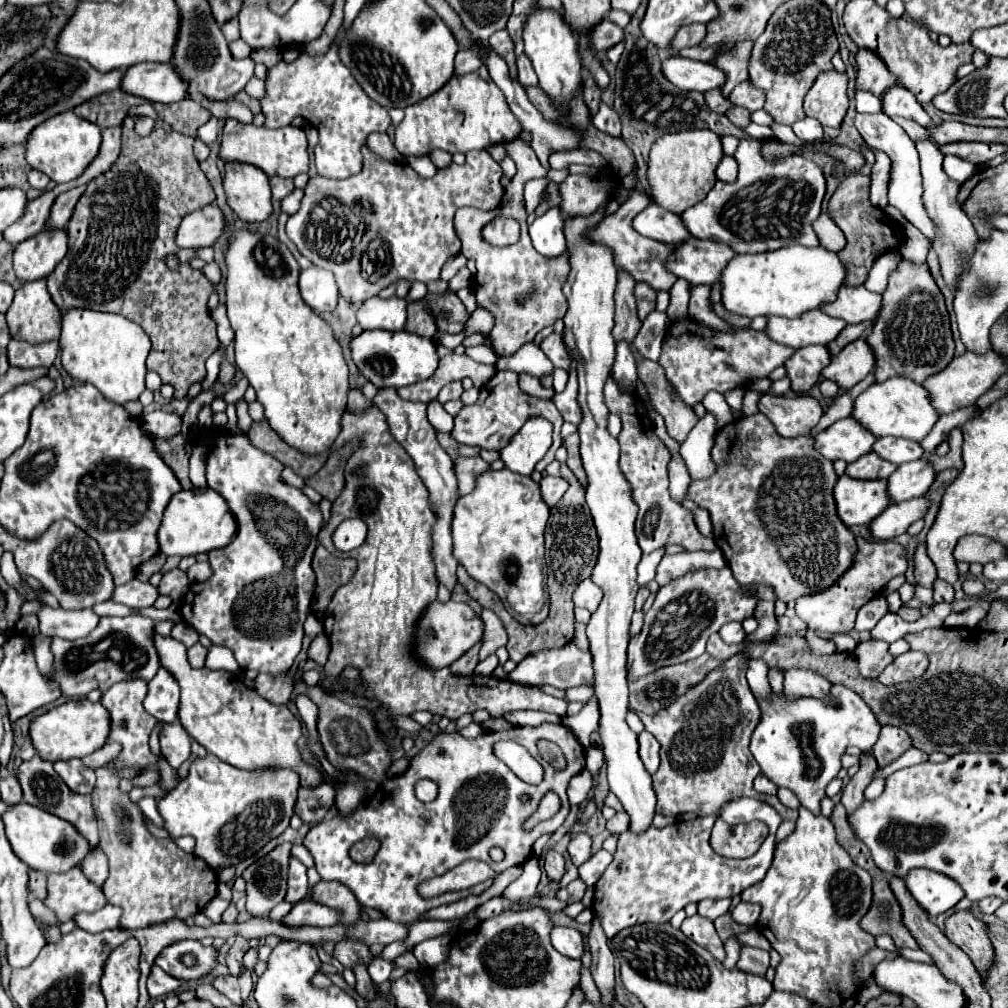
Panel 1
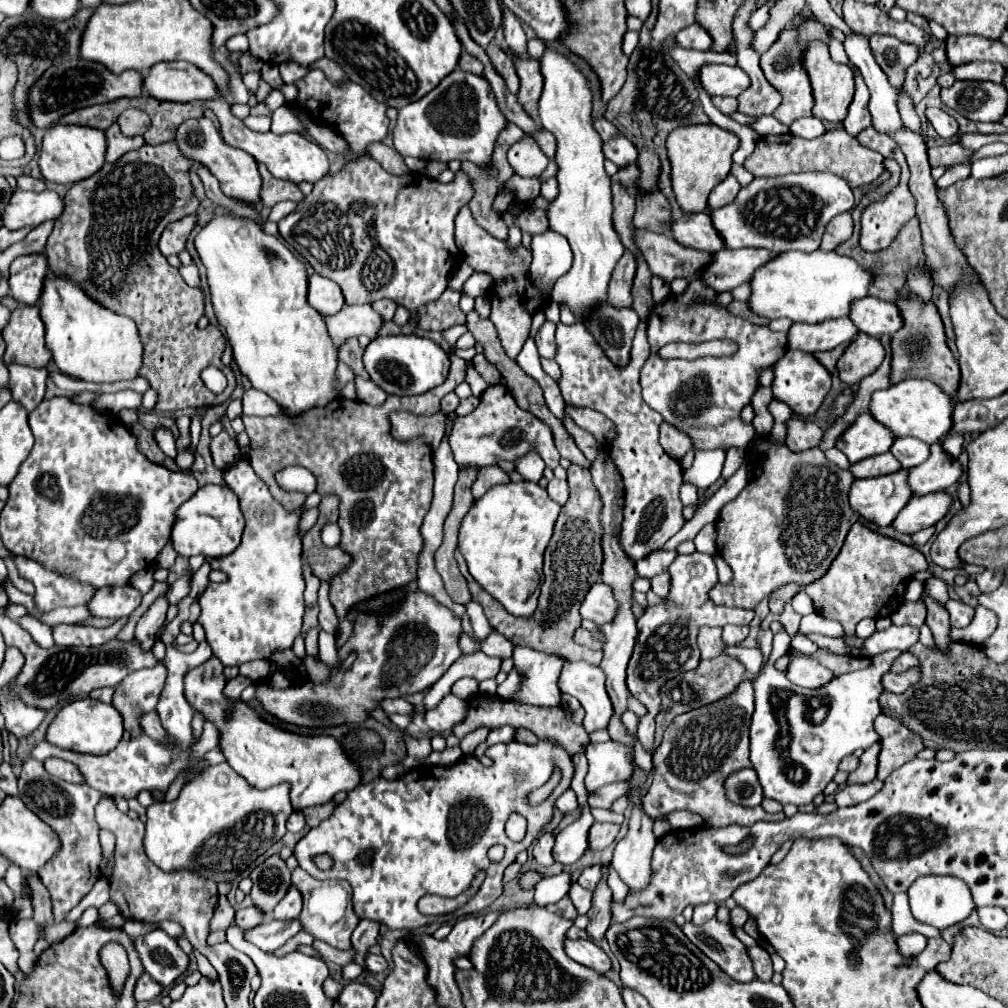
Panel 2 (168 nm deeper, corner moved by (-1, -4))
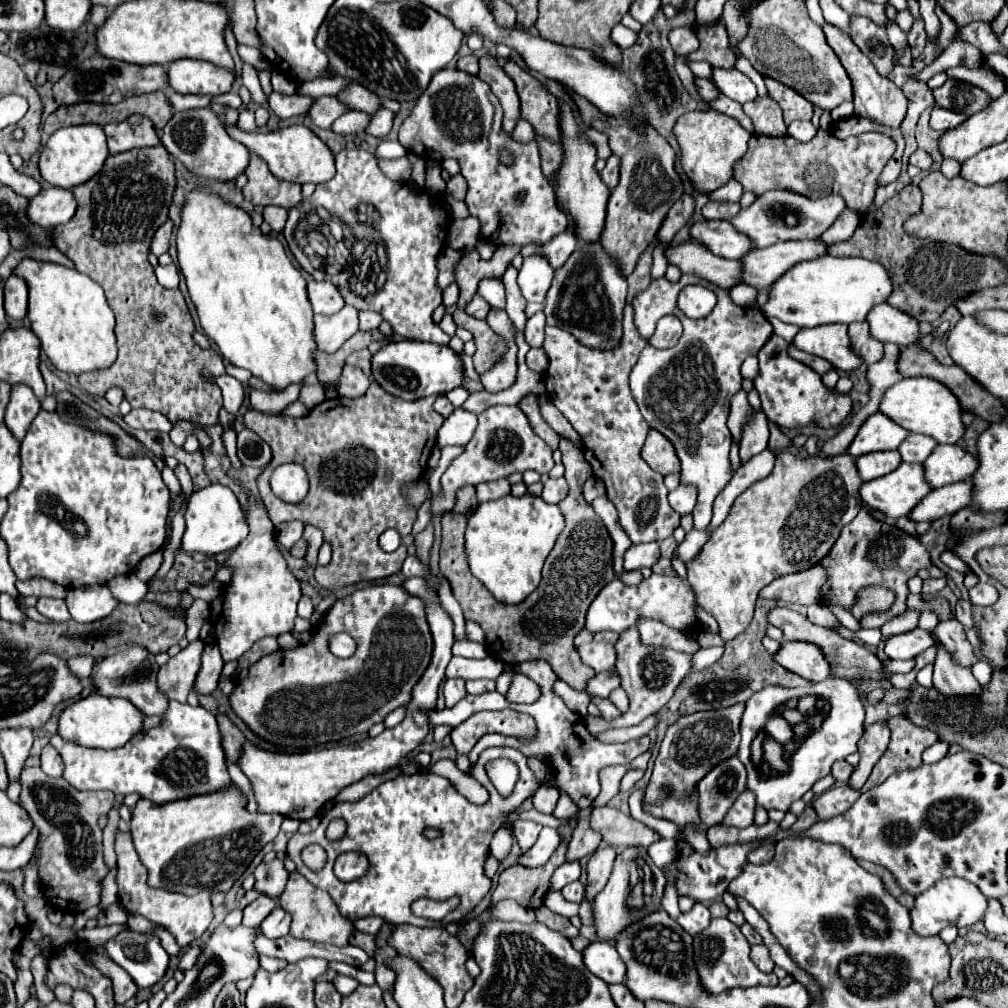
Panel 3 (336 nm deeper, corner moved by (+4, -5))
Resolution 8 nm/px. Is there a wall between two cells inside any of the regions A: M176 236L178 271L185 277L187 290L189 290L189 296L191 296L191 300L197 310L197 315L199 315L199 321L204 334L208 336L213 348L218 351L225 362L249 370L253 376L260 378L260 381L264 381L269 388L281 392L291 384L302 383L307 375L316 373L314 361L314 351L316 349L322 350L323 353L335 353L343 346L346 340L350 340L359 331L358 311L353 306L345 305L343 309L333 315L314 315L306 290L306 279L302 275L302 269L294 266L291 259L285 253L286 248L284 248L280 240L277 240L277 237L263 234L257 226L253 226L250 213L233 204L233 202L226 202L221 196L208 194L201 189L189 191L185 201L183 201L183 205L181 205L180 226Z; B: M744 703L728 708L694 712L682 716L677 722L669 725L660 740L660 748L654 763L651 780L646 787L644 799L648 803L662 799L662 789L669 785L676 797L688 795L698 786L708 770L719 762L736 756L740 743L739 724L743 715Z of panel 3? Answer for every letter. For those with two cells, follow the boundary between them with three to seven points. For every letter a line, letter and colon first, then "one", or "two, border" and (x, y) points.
A: two, border (314, 315), (312, 318), (313, 339), (317, 348)
B: one

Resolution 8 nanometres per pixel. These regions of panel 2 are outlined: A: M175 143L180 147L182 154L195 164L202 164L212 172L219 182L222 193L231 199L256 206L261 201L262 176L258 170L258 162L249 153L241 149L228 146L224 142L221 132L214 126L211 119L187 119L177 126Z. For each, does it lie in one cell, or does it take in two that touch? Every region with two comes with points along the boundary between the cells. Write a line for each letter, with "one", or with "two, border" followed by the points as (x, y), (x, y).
A: one

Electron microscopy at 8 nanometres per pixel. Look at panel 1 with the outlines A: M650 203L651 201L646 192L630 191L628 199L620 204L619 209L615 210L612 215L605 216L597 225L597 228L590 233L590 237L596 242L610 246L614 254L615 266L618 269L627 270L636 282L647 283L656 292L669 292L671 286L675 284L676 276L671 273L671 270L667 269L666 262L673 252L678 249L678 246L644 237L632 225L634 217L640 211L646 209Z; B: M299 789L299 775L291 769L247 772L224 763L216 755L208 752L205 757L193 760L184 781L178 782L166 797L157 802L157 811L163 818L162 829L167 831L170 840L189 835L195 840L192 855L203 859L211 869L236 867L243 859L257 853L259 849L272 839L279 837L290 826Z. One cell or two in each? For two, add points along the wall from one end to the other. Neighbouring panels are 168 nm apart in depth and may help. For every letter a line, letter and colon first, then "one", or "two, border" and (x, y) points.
A: one
B: one

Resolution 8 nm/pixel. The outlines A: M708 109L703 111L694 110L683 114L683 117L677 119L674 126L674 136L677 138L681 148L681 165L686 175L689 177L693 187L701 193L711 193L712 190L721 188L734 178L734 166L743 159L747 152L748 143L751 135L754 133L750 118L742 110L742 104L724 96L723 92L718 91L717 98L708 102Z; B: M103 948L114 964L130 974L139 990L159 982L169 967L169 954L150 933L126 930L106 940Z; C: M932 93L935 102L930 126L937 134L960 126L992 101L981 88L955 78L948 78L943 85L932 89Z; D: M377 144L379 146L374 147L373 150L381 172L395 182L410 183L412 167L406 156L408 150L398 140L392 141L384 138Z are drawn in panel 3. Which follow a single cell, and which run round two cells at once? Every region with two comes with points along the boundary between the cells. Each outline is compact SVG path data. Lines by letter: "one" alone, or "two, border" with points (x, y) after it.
A: two, border (708, 107), (712, 106), (723, 113), (731, 115), (752, 134)
B: one
C: two, border (934, 105), (965, 113), (968, 116)
D: two, border (405, 156), (403, 155), (395, 159), (381, 158), (378, 160)

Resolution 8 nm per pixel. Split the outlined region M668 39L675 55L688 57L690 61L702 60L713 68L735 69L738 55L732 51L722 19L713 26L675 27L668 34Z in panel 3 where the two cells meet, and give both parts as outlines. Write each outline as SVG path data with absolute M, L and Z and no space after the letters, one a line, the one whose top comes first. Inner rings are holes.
M722 19L713 26L703 27L696 25L696 36L699 39L699 49L689 54L687 60L704 61L711 66L721 67L724 70L735 69L735 60L738 55L732 51L728 33Z
M675 27L668 34L668 39L675 55L689 57L689 54L699 49L700 42L697 39L695 27Z

